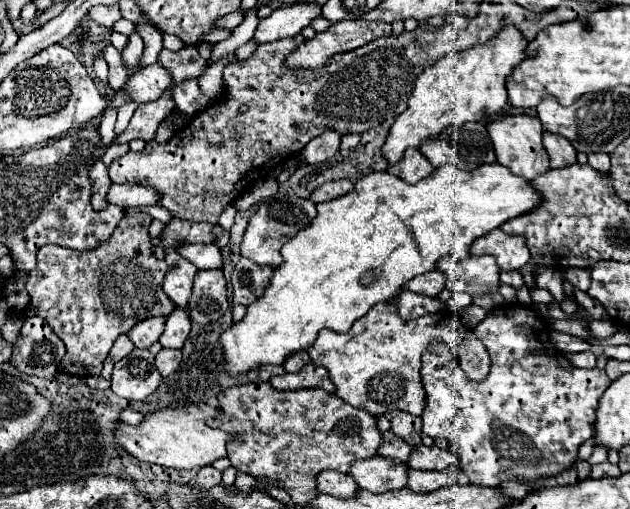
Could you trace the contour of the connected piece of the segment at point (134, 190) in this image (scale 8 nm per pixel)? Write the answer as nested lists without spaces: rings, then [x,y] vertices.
[[[111,185],[105,199],[109,205],[127,209],[139,205],[155,205],[159,201],[159,193],[155,189],[139,187],[139,185]]]

